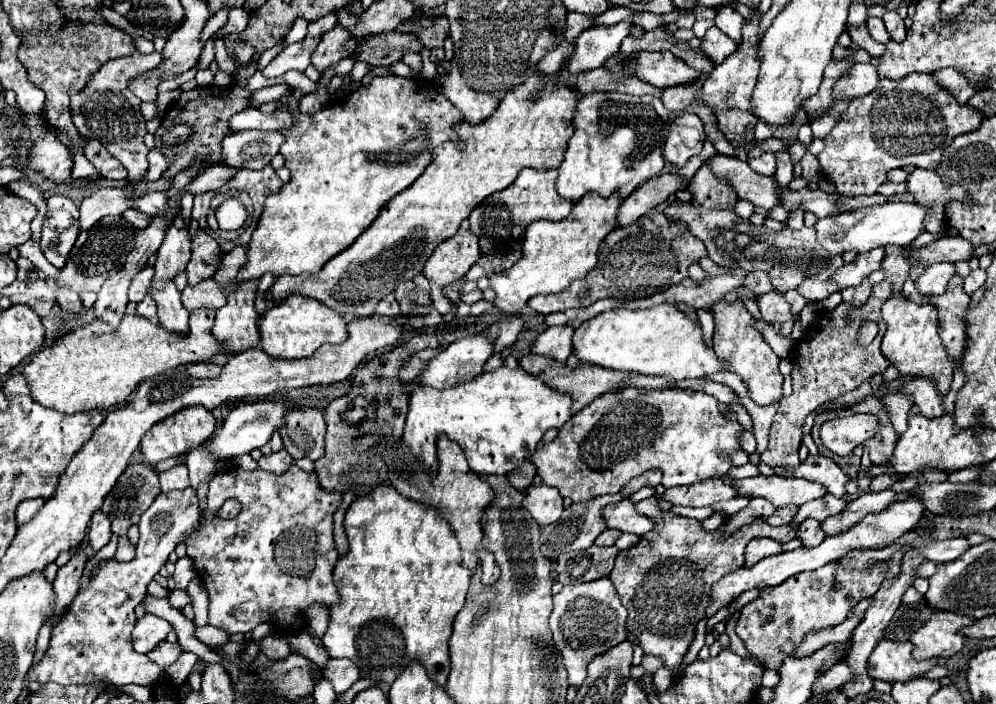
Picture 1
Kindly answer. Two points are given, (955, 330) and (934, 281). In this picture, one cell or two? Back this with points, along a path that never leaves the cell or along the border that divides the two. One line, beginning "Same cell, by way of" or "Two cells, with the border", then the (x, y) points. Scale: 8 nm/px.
Two cells, with the border (915, 281), (917, 290), (922, 295), (941, 295), (942, 293), (946, 292), (948, 281), (956, 274)

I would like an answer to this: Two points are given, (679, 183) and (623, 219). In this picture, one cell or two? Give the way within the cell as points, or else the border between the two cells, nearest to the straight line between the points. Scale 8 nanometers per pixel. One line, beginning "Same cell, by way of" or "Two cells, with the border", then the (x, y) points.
Same cell, by way of (650, 197)

